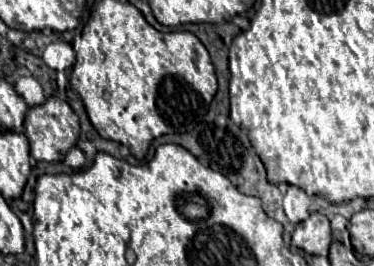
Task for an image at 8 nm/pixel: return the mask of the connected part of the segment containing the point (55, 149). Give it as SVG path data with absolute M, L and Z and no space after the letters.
M51 96L43 105L31 107L25 115L25 135L31 145L31 155L37 161L61 161L65 153L75 147L79 137L79 119L70 105L57 96Z

